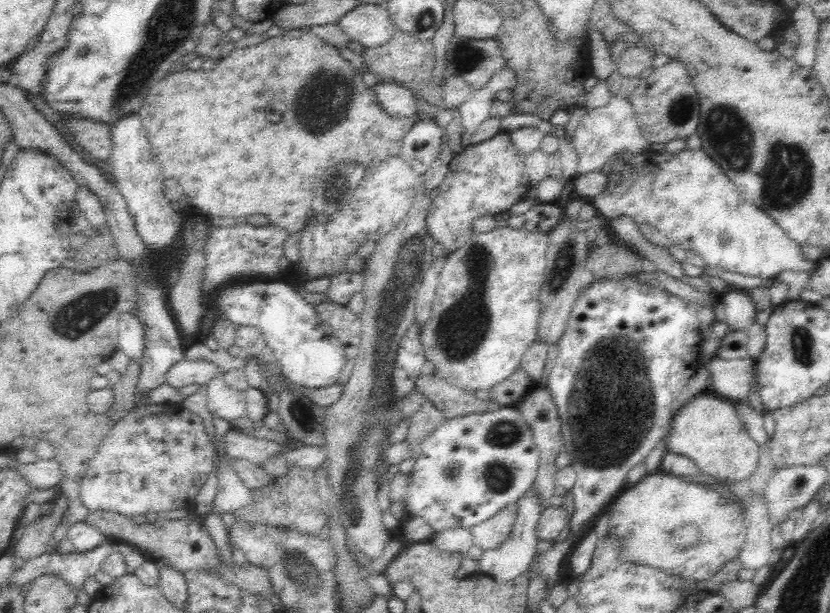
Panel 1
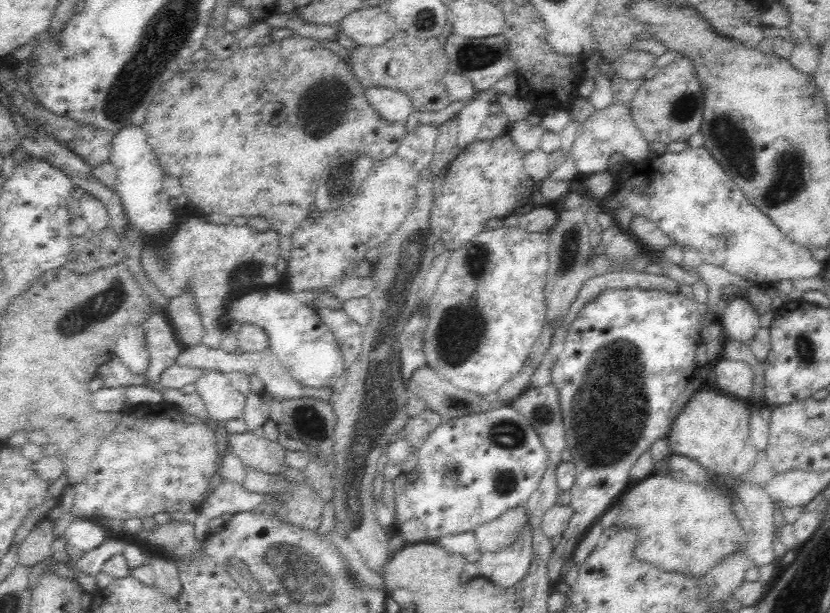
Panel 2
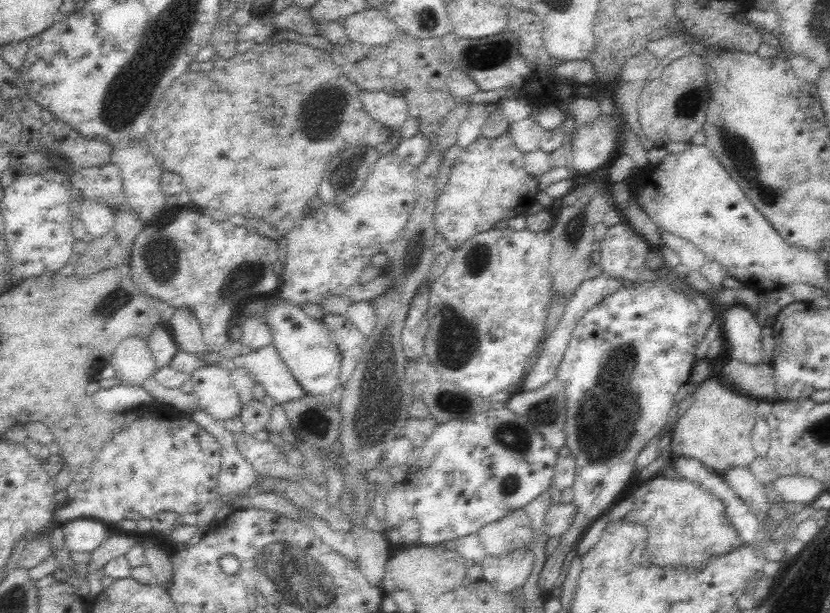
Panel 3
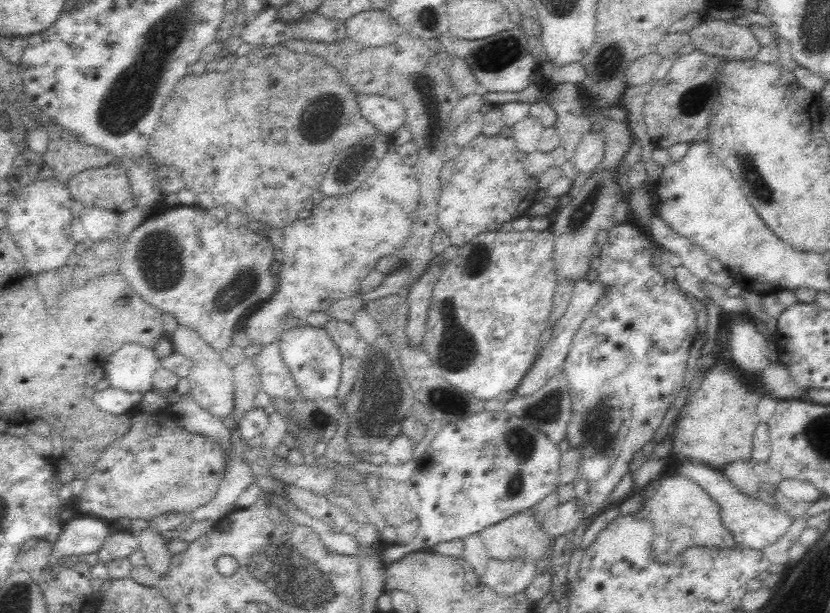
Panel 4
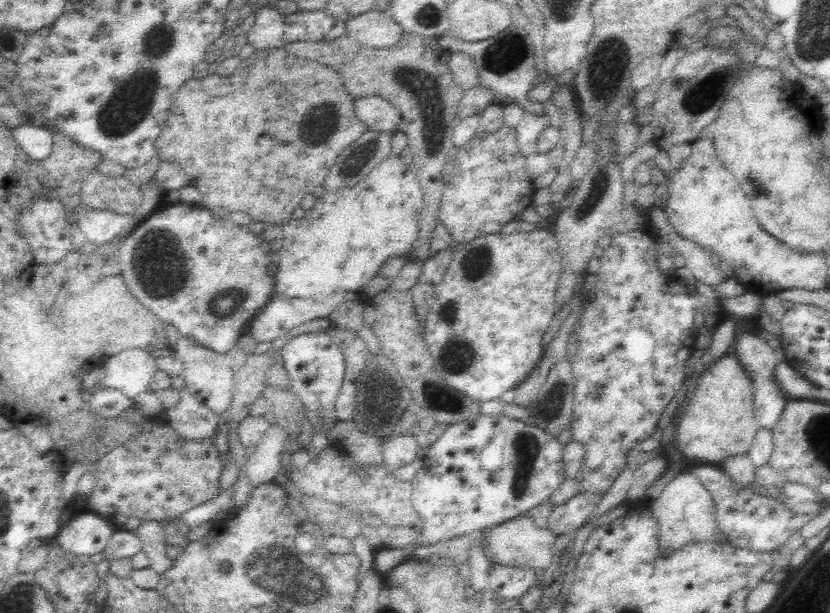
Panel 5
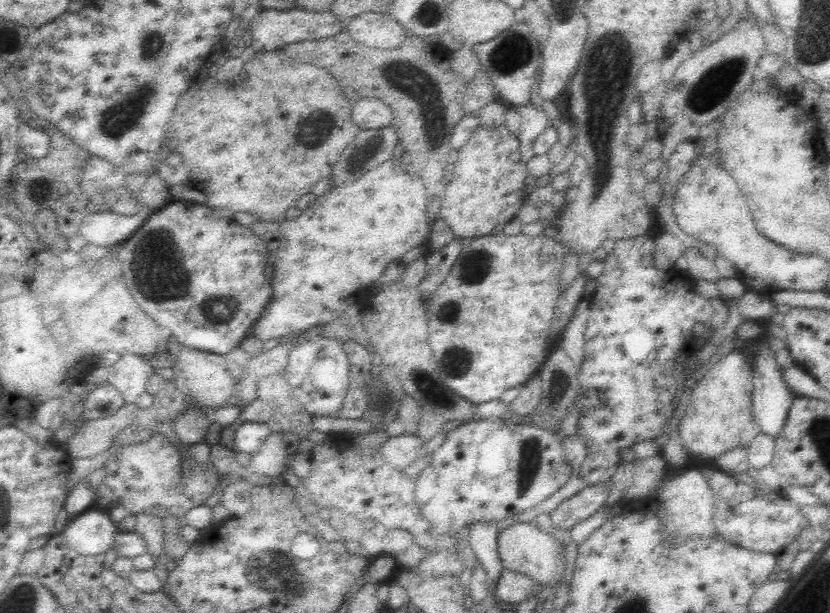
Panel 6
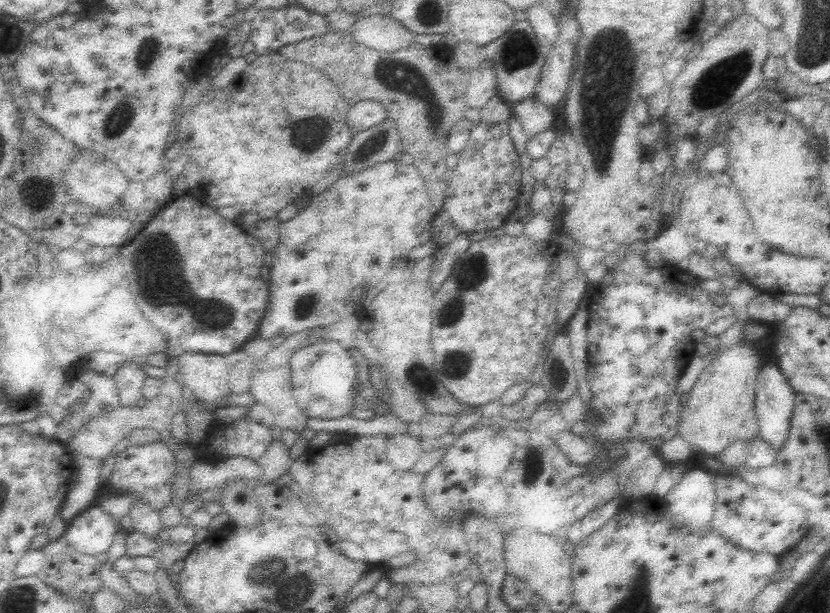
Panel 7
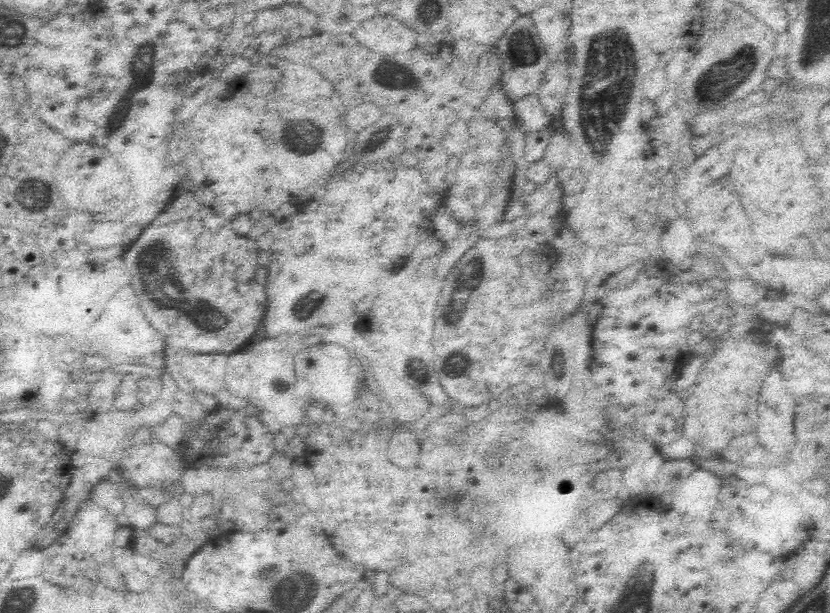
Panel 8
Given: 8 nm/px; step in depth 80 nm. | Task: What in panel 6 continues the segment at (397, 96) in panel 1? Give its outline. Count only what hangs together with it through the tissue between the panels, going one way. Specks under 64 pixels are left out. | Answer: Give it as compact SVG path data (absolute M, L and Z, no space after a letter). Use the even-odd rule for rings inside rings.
M368 97L355 102L356 104L352 106L352 122L360 127L361 133L372 133L374 129L384 128L384 126L391 124L392 109L382 100Z

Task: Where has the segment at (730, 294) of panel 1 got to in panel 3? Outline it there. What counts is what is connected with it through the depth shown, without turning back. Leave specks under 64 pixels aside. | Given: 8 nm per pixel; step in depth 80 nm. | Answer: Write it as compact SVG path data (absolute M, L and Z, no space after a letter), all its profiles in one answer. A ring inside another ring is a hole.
M743 304L734 305L724 312L720 324L732 359L749 366L763 363L762 328L754 312Z

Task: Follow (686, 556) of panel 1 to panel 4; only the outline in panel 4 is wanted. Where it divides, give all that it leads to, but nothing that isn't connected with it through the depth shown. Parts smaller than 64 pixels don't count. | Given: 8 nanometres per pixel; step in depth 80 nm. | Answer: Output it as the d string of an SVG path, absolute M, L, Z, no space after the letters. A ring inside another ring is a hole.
M678 474L663 476L651 488L645 490L643 496L646 500L637 516L652 520L656 528L654 540L651 542L654 560L662 564L672 562L678 554L682 554L682 550L690 546L720 546L720 548L736 546L732 533L720 522L718 504L690 478Z

